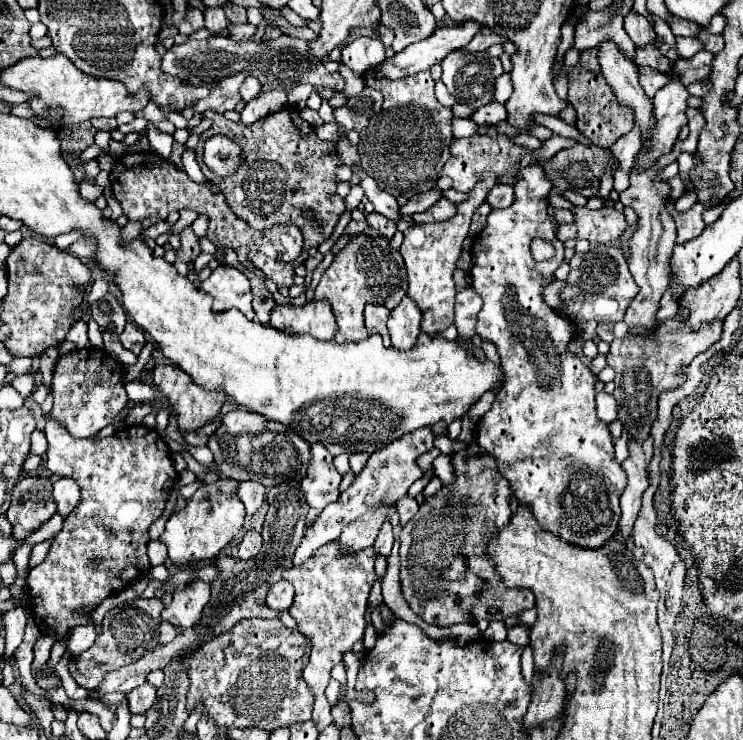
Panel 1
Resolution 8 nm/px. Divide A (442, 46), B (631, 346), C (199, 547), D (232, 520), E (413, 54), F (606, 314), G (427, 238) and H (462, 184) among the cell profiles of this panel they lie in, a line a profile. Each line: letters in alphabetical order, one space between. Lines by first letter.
A E
B
C D
F
G
H

